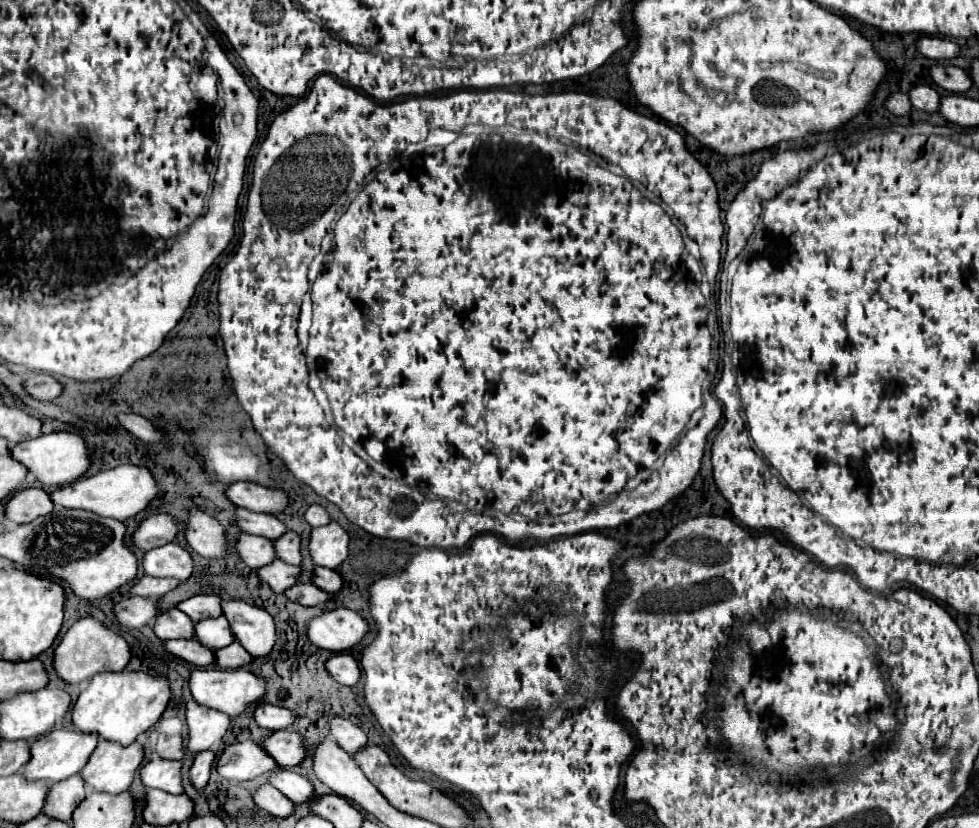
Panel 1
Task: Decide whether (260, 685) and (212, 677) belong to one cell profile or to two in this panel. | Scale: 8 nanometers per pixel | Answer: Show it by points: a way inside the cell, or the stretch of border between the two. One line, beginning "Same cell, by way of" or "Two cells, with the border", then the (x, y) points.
Same cell, by way of (253, 681)

